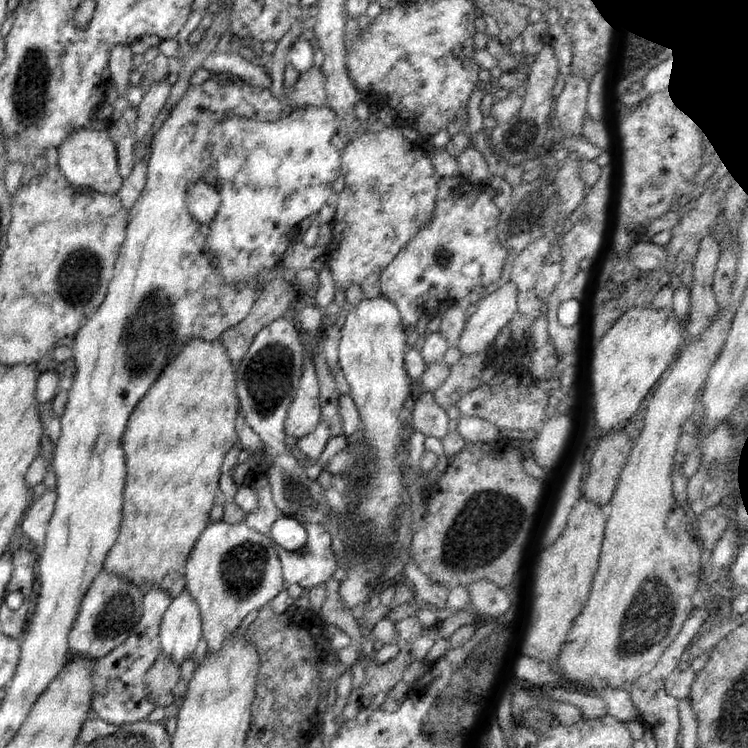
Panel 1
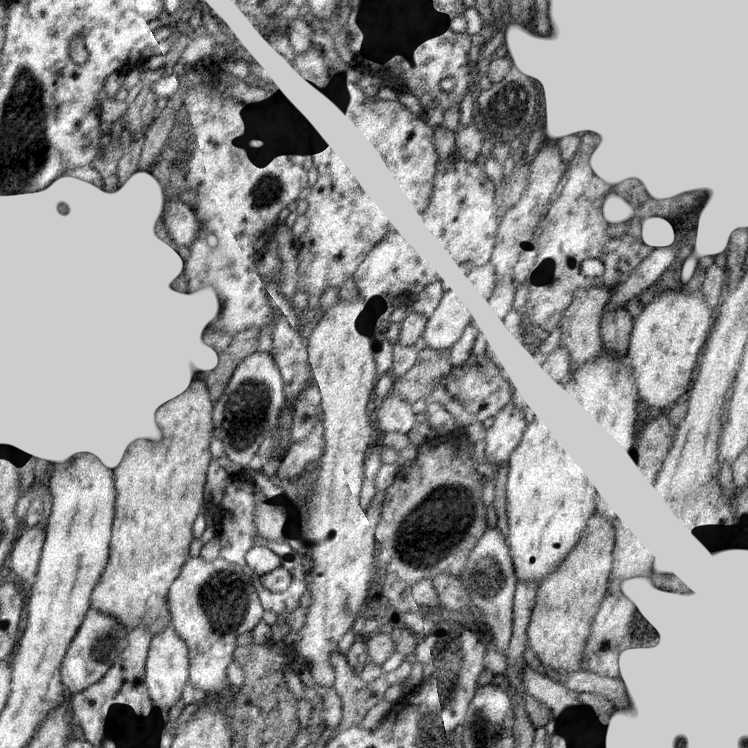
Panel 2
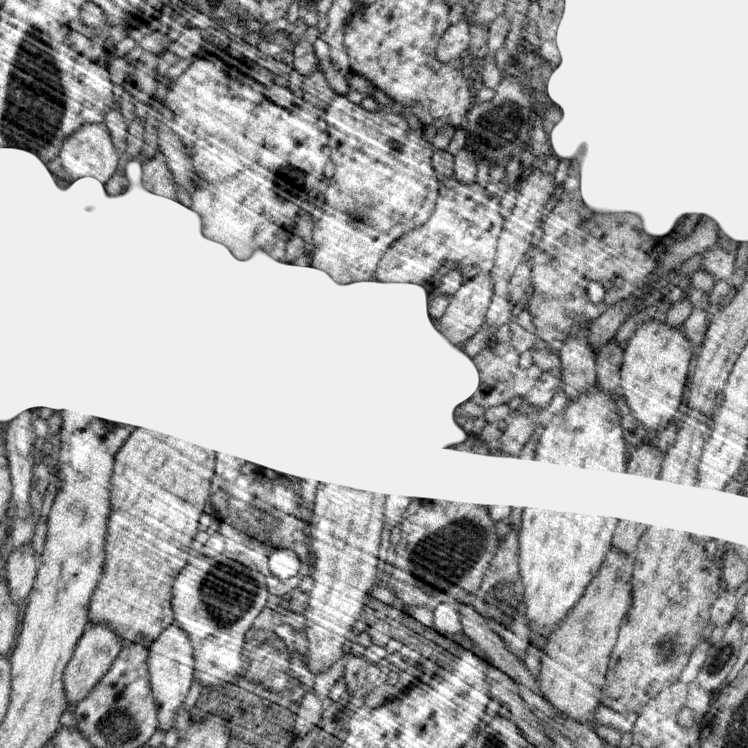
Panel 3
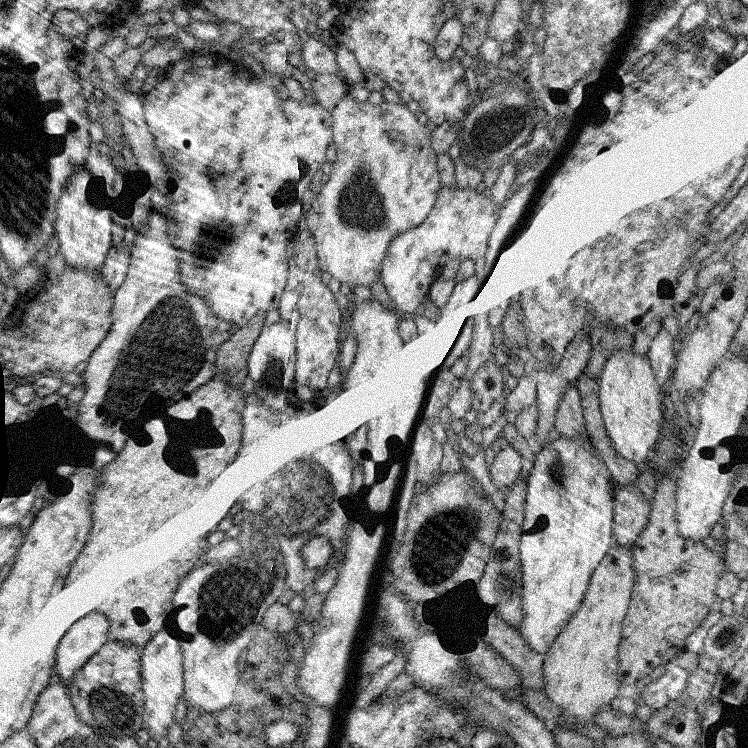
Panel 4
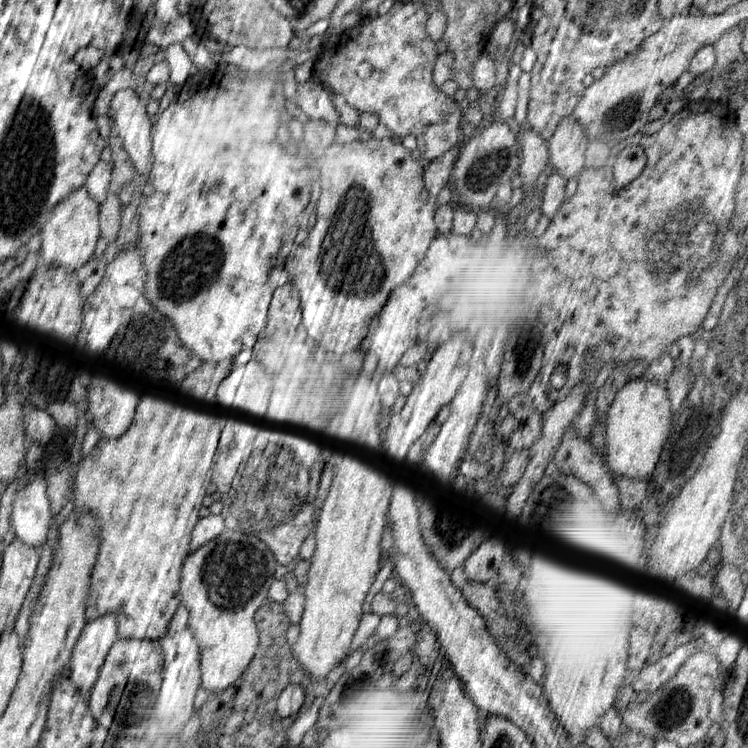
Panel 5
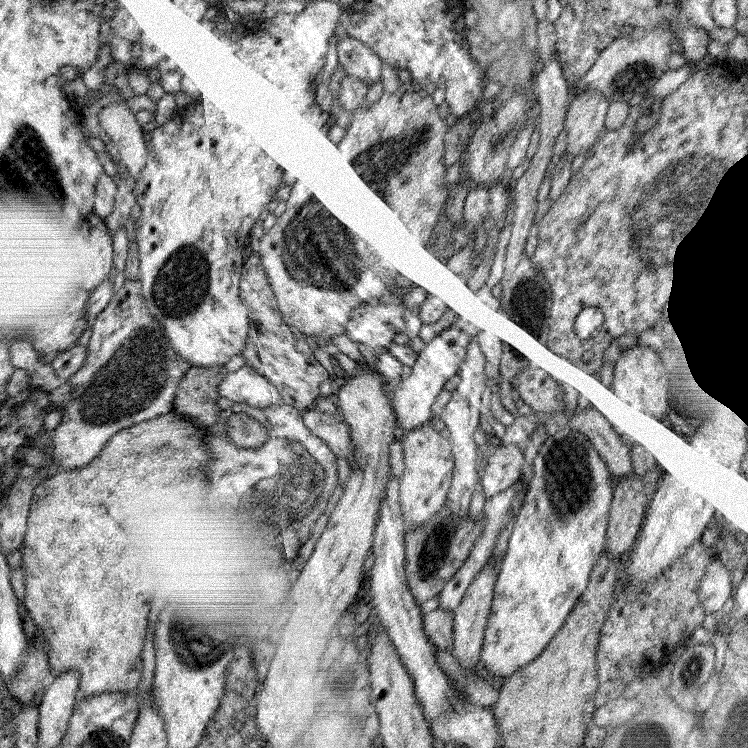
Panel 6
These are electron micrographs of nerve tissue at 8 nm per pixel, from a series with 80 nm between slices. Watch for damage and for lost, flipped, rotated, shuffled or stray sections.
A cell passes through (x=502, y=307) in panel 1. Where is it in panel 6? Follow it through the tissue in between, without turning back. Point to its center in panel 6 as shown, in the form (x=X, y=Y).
(x=412, y=406)

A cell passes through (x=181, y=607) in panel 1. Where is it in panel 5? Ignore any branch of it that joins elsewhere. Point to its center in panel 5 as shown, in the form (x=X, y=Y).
(x=182, y=678)

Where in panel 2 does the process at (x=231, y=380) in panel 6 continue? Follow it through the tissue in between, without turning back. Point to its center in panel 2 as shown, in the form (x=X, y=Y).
(x=248, y=410)

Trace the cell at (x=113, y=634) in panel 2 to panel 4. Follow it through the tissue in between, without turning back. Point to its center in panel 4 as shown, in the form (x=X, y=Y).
(x=90, y=632)

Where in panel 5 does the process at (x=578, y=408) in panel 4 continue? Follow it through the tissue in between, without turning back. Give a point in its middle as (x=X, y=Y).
(x=573, y=455)

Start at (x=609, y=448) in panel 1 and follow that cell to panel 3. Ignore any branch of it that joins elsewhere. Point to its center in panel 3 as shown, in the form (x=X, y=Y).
(x=644, y=467)

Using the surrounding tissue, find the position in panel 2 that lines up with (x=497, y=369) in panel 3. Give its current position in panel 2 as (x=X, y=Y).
(x=477, y=383)

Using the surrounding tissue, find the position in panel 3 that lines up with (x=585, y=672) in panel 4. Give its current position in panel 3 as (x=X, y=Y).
(x=575, y=696)

